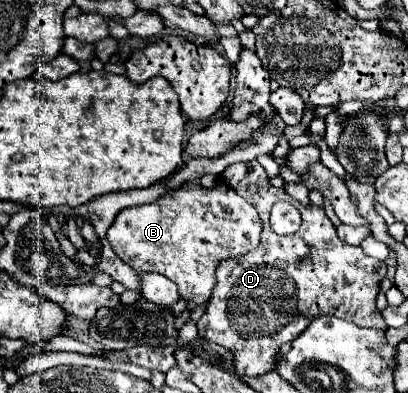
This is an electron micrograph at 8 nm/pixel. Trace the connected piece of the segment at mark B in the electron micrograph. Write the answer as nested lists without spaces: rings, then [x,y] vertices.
[[[224,182],[214,188],[186,184],[152,204],[124,208],[108,230],[114,252],[134,270],[158,272],[178,286],[184,300],[202,304],[216,284],[214,270],[224,258],[242,256],[260,244],[258,212]]]

